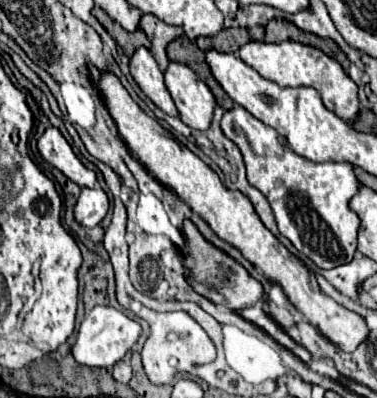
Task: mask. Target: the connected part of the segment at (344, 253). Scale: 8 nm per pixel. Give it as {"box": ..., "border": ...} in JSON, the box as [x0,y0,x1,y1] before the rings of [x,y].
{"box":[221,105,361,269],"border":[[[239,105],[223,115],[221,129],[241,149],[247,181],[271,203],[281,235],[321,269],[351,261],[357,251],[359,217],[349,209],[349,201],[361,185],[355,167],[351,163],[313,163],[299,157],[275,129],[263,125]]]}

